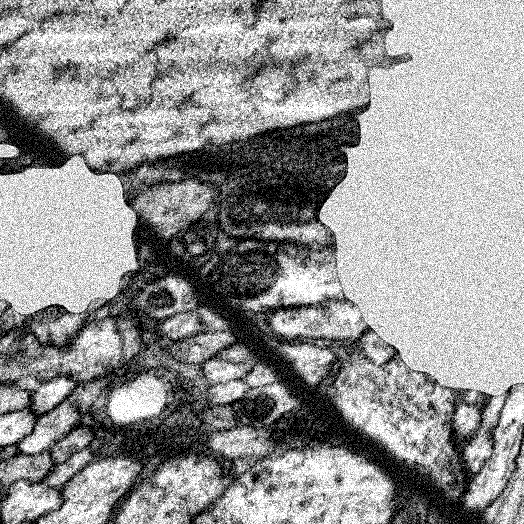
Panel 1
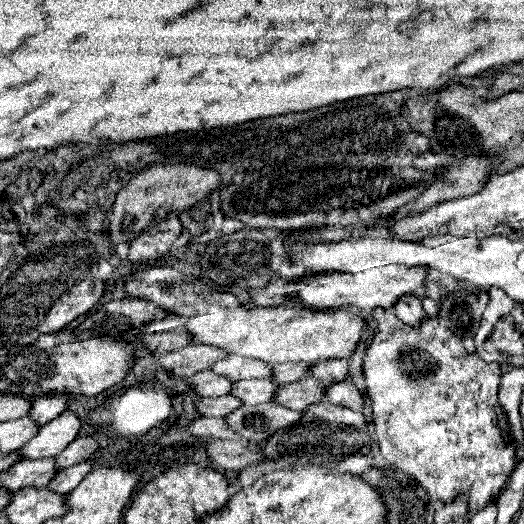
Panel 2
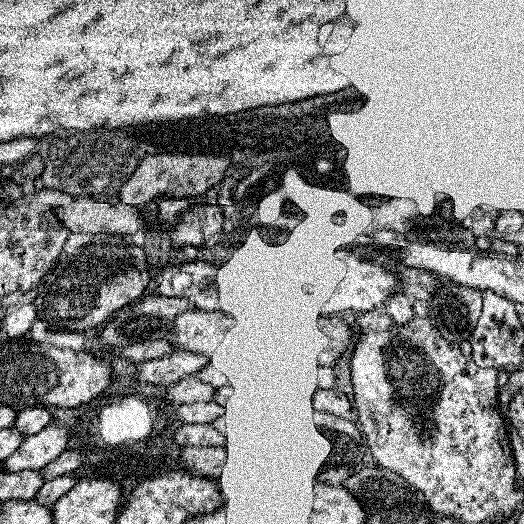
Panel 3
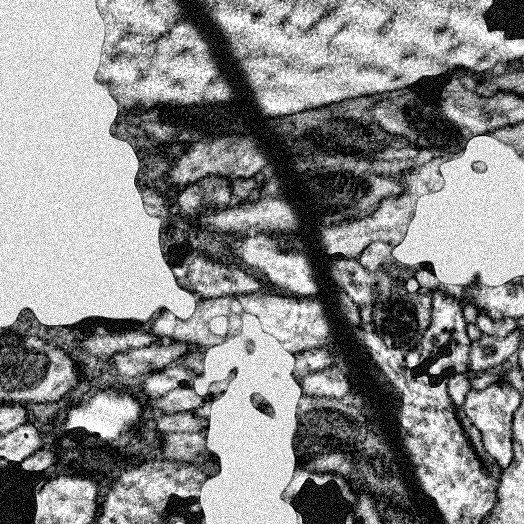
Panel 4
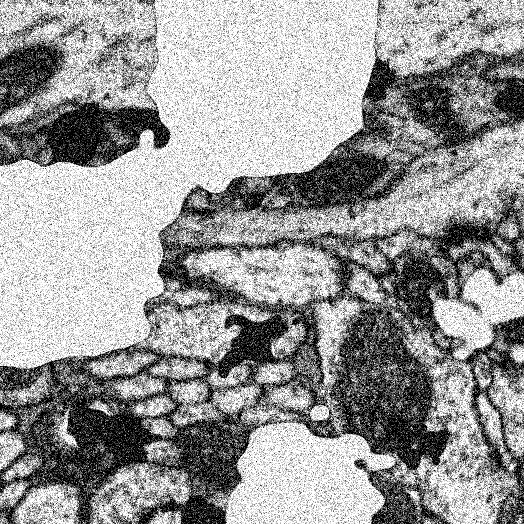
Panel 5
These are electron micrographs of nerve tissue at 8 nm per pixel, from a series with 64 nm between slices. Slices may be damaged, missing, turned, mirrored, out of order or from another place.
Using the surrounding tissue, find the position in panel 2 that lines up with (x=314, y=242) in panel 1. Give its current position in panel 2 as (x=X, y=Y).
(x=308, y=229)

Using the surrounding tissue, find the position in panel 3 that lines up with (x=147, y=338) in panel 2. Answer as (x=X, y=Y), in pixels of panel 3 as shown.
(x=144, y=346)

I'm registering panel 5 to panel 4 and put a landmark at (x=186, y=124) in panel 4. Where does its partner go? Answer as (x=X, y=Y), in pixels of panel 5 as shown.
(x=161, y=138)

